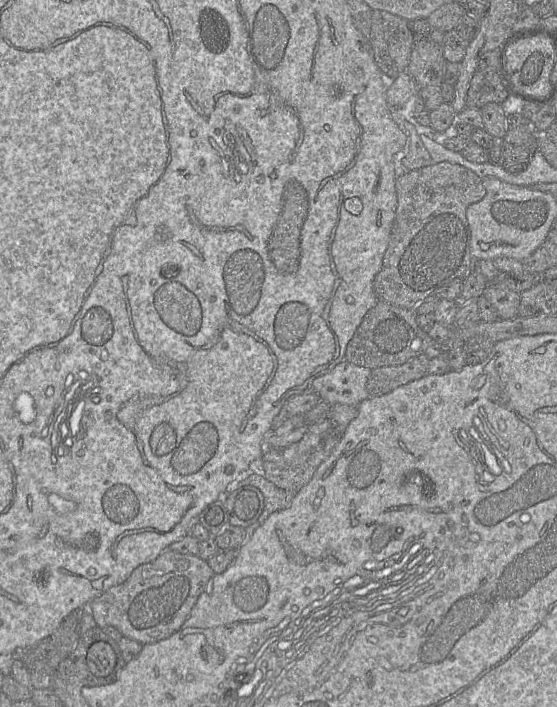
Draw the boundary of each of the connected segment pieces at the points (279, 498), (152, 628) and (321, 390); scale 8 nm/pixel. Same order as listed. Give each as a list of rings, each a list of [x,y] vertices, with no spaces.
[[[248,472],[244,477],[241,477],[239,485],[254,486],[261,491],[264,497],[264,508],[258,520],[250,525],[249,528],[245,528],[248,530],[248,535],[261,526],[273,512],[289,507],[296,494],[278,488],[258,472]]]
[[[164,550],[155,560],[138,566],[123,583],[93,599],[88,609],[98,627],[113,626],[142,645],[158,642],[181,628],[214,574],[198,555]]]
[[[340,362],[313,381],[313,392],[331,406],[345,404],[358,407],[370,397],[366,389],[370,374],[369,368]]]

